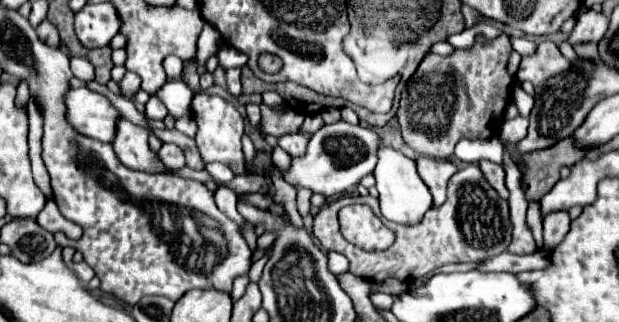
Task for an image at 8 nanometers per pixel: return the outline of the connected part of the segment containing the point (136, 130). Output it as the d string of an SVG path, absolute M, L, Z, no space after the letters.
M124 117L118 119L118 135L114 135L112 147L118 159L130 169L168 173L168 169L158 161L158 155L148 147L148 129L134 125Z

